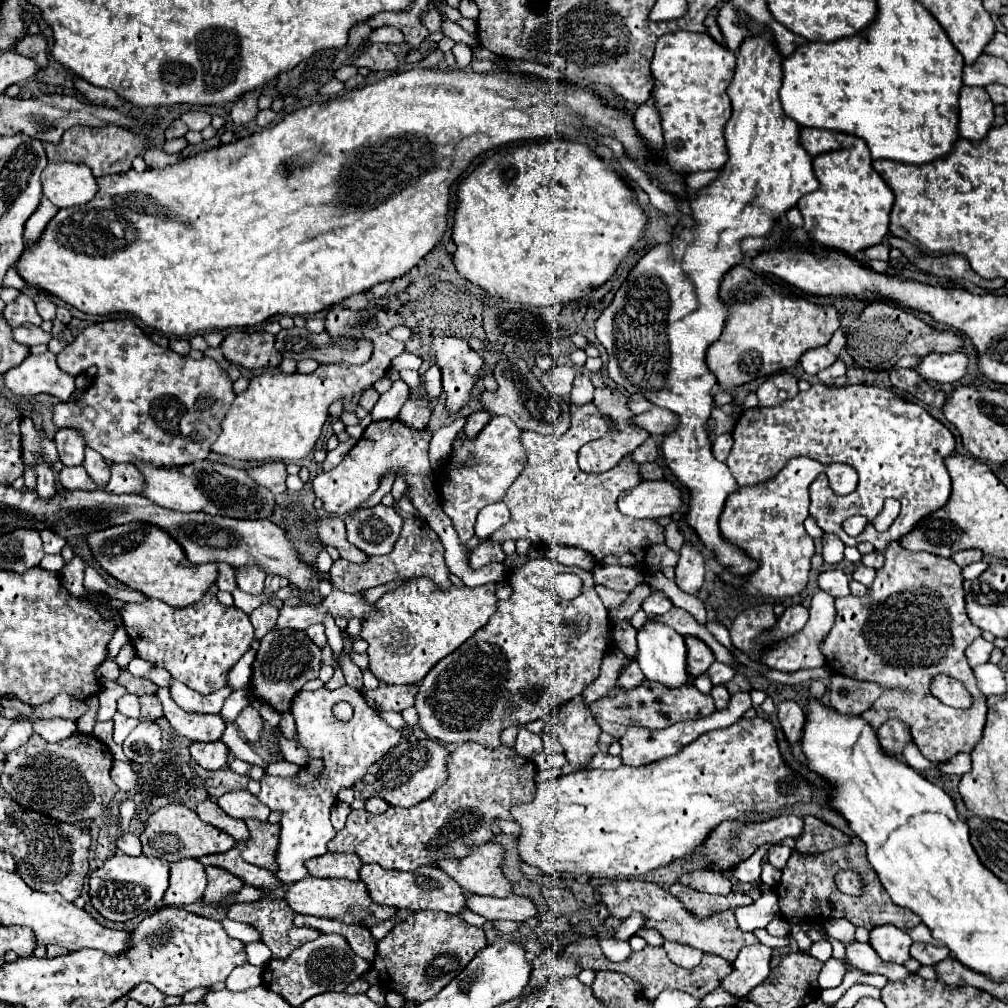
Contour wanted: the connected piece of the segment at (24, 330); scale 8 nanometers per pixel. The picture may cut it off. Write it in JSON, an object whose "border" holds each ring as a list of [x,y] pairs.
{"border":[[[24,324],[24,326],[14,328],[14,338],[22,340],[22,344],[26,346],[34,346],[34,344],[48,344],[52,340],[52,334],[44,332],[40,326]]]}

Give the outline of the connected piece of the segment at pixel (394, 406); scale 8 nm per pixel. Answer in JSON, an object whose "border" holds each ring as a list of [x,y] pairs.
{"border":[[[402,380],[394,382],[392,388],[384,392],[376,402],[376,406],[372,408],[370,412],[372,420],[396,420],[408,398],[410,398],[410,388]]]}

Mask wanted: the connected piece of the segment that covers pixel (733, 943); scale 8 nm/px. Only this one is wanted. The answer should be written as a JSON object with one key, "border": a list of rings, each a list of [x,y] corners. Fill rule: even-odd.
{"border":[[[620,880],[608,881],[598,889],[601,896],[601,904],[610,910],[612,916],[624,920],[630,916],[632,910],[638,910],[646,914],[648,918],[648,928],[656,928],[664,940],[674,940],[682,942],[694,948],[700,948],[704,952],[714,952],[722,956],[728,962],[733,963],[740,950],[747,945],[759,943],[753,932],[742,932],[736,924],[734,912],[724,910],[716,912],[714,916],[708,916],[706,920],[694,920],[686,908],[682,908],[682,902],[676,896],[670,896],[668,888],[656,884],[656,882],[644,882],[640,880]]]}

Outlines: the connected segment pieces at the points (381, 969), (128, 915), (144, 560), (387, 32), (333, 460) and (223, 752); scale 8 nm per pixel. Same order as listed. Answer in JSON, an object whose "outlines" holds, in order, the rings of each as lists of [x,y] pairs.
{"outlines":[[[[416,912],[378,942],[372,966],[378,970],[378,984],[384,990],[394,990],[408,1002],[422,1004],[450,984],[486,944],[484,930],[464,922],[460,916],[446,912]]],[[[114,854],[108,858],[98,870],[90,874],[90,898],[92,906],[112,922],[128,922],[162,902],[168,886],[168,866],[162,864],[158,858],[146,856],[128,856],[128,854]]],[[[130,522],[96,530],[88,536],[88,544],[100,566],[114,578],[134,590],[144,592],[148,598],[158,598],[176,608],[184,608],[202,600],[202,596],[212,584],[216,584],[218,578],[216,564],[190,564],[180,544],[166,530],[148,522]]],[[[382,26],[382,28],[376,28],[368,40],[368,44],[374,44],[374,42],[392,42],[392,44],[402,44],[404,42],[404,34],[394,28],[394,26]]],[[[350,438],[350,440],[346,440],[346,442],[340,442],[340,446],[338,446],[336,450],[328,450],[328,456],[326,456],[322,468],[324,468],[324,470],[332,470],[334,466],[338,466],[338,464],[342,462],[342,458],[352,450],[352,446],[354,446],[354,440]]],[[[222,740],[194,742],[190,746],[190,754],[206,770],[220,770],[228,764],[228,758],[230,758],[230,750]]]]}

